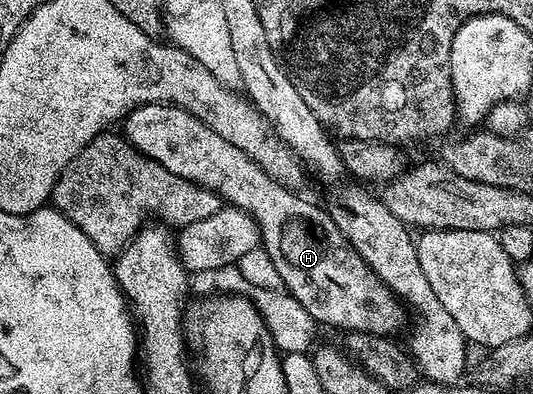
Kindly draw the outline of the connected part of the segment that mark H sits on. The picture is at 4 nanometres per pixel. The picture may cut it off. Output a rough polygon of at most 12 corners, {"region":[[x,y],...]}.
{"region":[[175,105],[121,133],[259,227],[320,326],[395,335],[409,313],[324,206]]}

